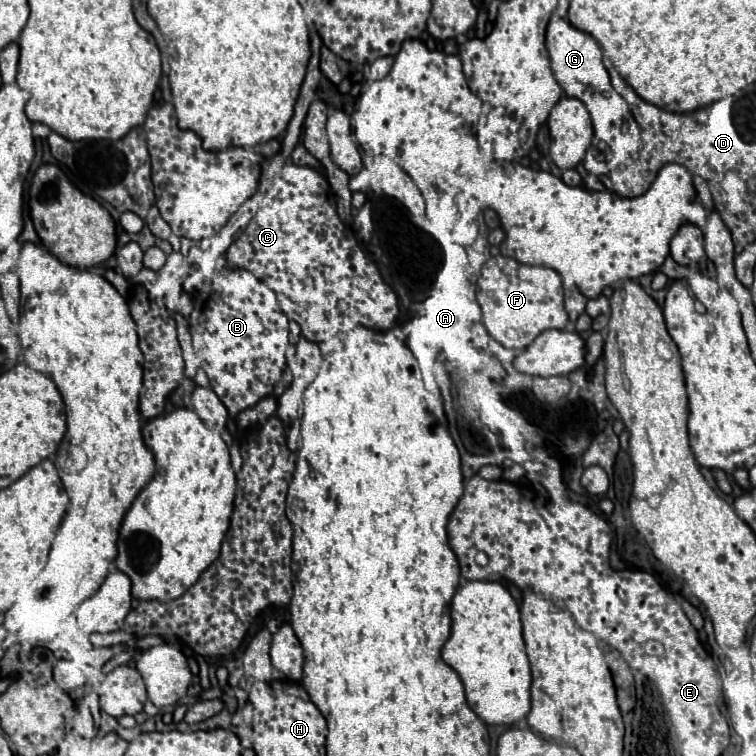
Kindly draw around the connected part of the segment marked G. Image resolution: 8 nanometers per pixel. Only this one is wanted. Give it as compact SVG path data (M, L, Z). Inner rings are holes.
M552 15L548 23L546 49L550 53L550 65L558 85L564 89L568 97L584 101L592 115L594 139L584 157L584 169L592 175L608 175L612 169L622 167L632 157L632 153L640 151L640 129L636 127L636 121L630 117L624 99L620 99L620 95L616 95L616 91L612 91L610 87L608 71L602 63L602 51L596 39L592 39L592 35L572 27L566 19L558 15Z

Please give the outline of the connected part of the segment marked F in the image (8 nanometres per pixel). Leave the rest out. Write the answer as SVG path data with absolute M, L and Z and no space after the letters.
M502 255L490 257L478 277L478 303L484 313L488 333L510 349L528 347L546 329L564 329L568 313L564 311L564 289L560 275L550 267L522 265Z

